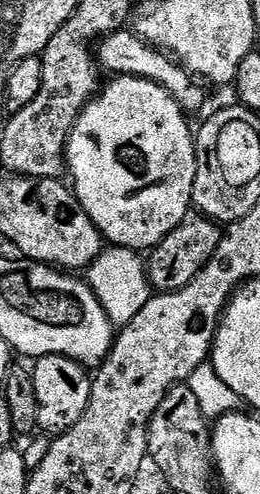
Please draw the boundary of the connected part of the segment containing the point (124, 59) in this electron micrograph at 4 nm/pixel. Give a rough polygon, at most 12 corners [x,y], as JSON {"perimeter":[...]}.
{"perimeter":[[136,31],[110,32],[95,56],[114,77],[166,88],[186,113],[204,106],[202,85]]}

